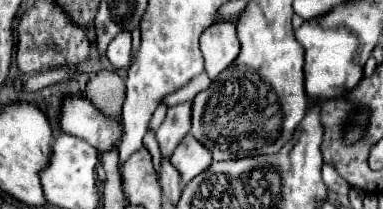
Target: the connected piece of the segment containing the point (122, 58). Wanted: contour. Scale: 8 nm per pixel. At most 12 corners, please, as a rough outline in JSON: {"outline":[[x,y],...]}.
{"outline":[[123,29],[107,47],[117,69],[131,63],[132,32]]}

